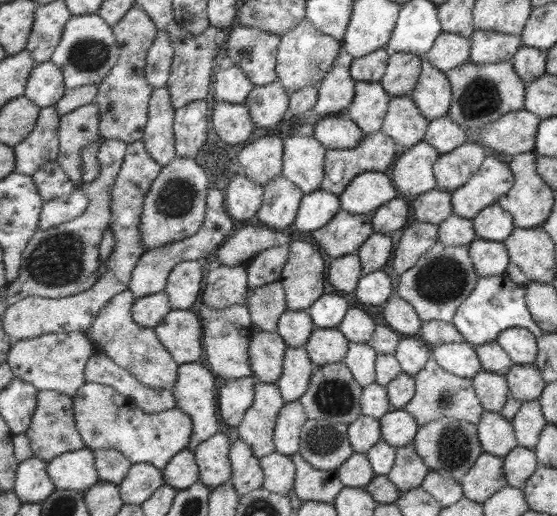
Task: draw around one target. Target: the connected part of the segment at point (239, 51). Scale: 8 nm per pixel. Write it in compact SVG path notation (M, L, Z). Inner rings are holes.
M241 25L230 32L227 56L255 85L272 84L279 80L276 67L282 39L276 33Z

